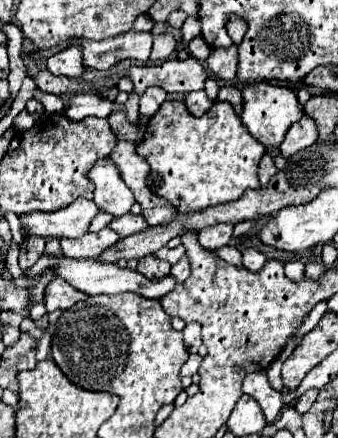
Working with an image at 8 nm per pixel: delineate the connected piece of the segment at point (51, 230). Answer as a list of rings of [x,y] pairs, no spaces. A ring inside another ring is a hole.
[[[83,197],[75,199],[71,205],[51,211],[51,213],[27,213],[21,215],[21,223],[27,227],[29,235],[39,237],[83,237],[89,233],[89,225],[97,213],[101,213],[95,201]]]

